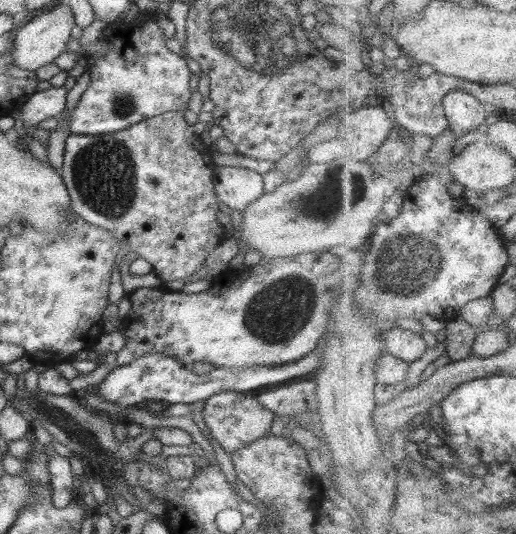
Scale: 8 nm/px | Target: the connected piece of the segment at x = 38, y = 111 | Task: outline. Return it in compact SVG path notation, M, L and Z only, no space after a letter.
M51 87L51 89L34 93L19 110L24 129L31 132L36 129L39 122L57 117L65 107L65 97L64 87Z

